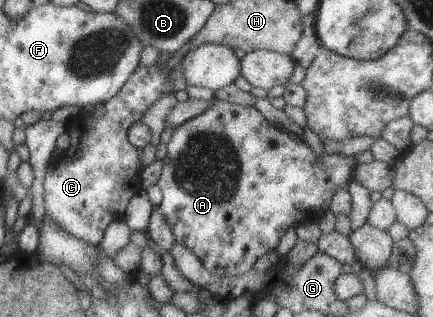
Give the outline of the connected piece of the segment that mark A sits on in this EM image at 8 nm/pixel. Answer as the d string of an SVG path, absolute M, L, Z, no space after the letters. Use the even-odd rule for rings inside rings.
M213 98L213 104L209 104L209 110L205 110L201 114L182 122L177 125L171 134L171 139L166 144L166 154L162 159L163 166L161 167L161 176L156 184L162 192L162 199L160 201L159 210L165 222L169 224L175 243L186 246L193 256L203 264L203 268L211 274L217 276L239 276L245 274L259 256L263 256L269 250L275 250L281 235L285 234L287 228L295 228L302 223L316 222L321 217L324 217L328 211L329 204L333 194L339 188L346 188L347 183L353 178L355 168L357 168L357 161L353 155L344 153L326 154L323 152L320 156L315 156L311 148L301 138L291 136L279 128L275 128L273 124L269 124L261 112L252 106L241 106L230 102L225 102Z

